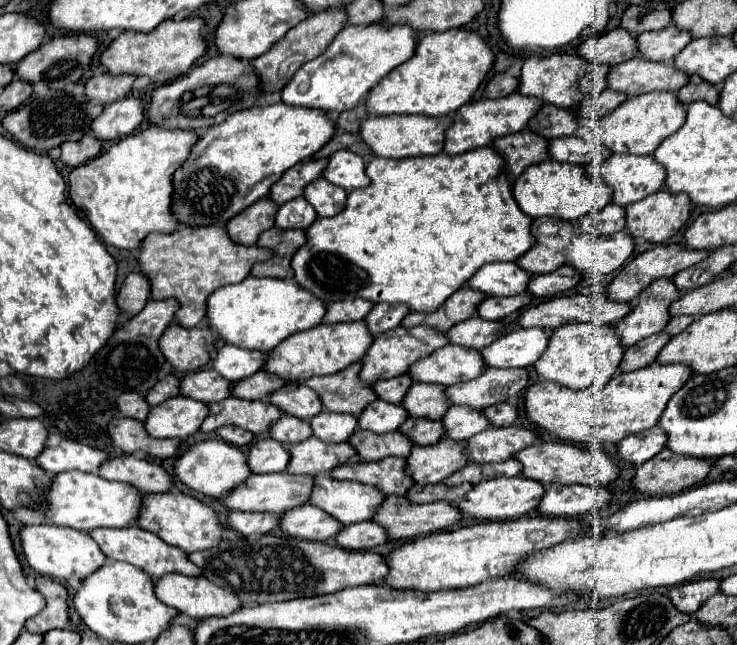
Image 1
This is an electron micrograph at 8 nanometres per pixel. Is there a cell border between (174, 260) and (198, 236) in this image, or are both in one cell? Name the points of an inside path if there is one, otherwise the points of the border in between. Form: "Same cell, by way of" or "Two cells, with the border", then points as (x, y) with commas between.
Same cell, by way of (175, 247)

